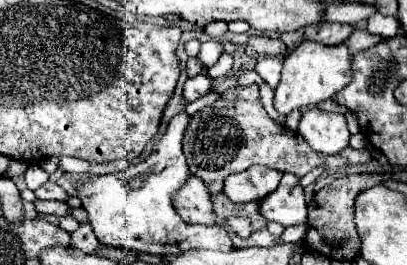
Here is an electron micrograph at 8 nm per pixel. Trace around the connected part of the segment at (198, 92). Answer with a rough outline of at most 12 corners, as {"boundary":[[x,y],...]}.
{"boundary":[[201,75],[187,79],[183,95],[189,101],[209,93],[211,79]]}

